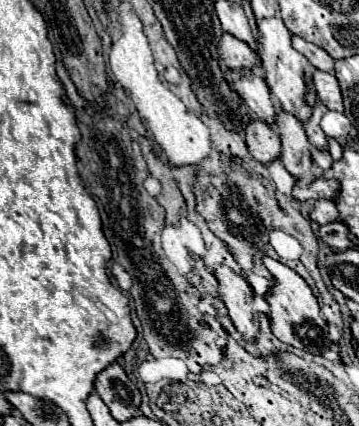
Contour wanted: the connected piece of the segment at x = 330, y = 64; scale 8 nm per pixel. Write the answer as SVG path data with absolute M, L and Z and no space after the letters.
M296 35L292 37L292 45L294 45L294 49L300 51L316 69L326 71L326 73L334 73L334 59L332 59L324 49L320 49L318 45L308 43L308 41L304 41L302 37L296 37Z

